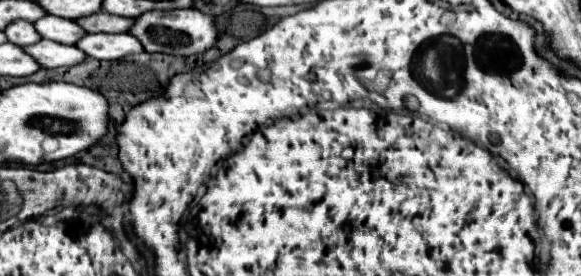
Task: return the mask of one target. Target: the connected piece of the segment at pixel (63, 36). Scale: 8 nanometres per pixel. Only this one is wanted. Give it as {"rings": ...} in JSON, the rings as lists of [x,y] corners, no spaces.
{"rings":[[[43,16],[41,20],[35,22],[35,28],[43,38],[55,40],[61,44],[75,44],[81,38],[85,38],[85,30],[77,26],[75,20],[67,20],[67,18]]]}

